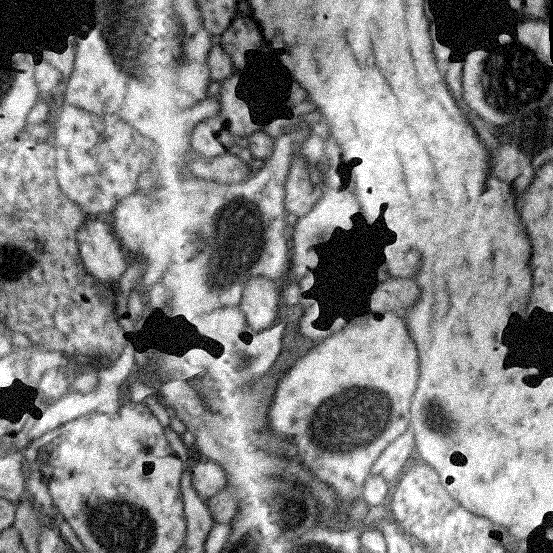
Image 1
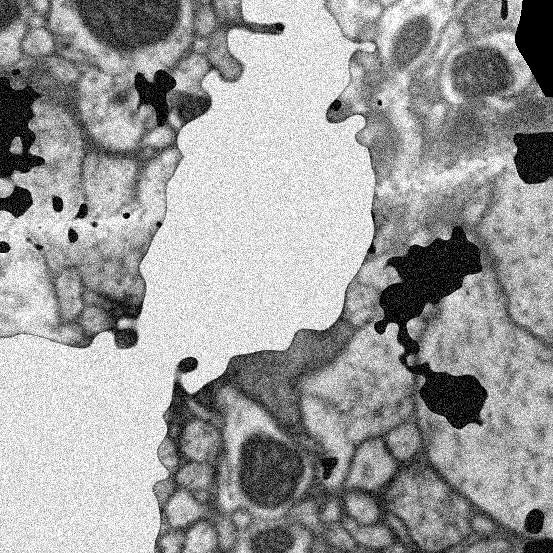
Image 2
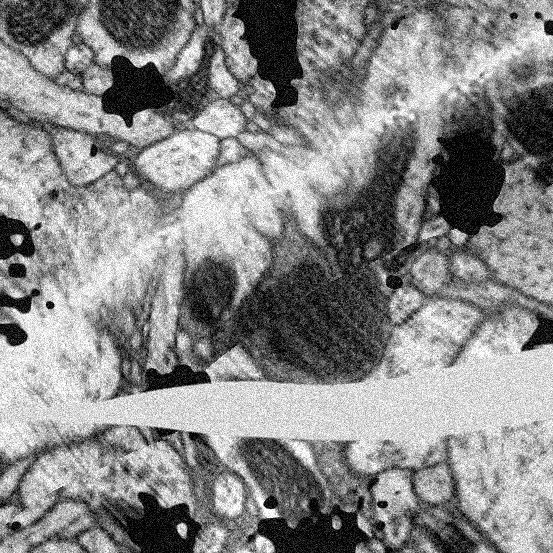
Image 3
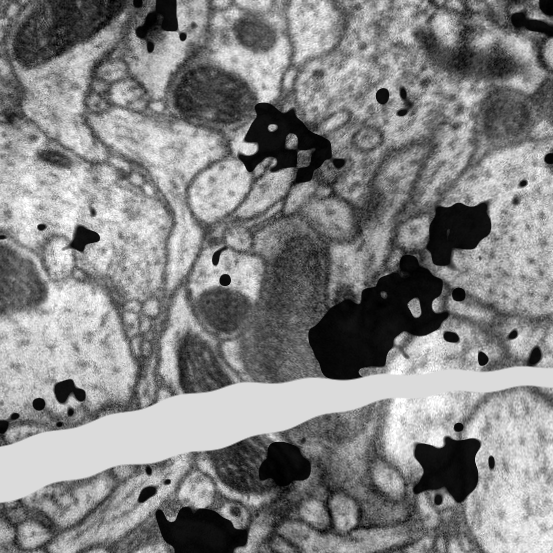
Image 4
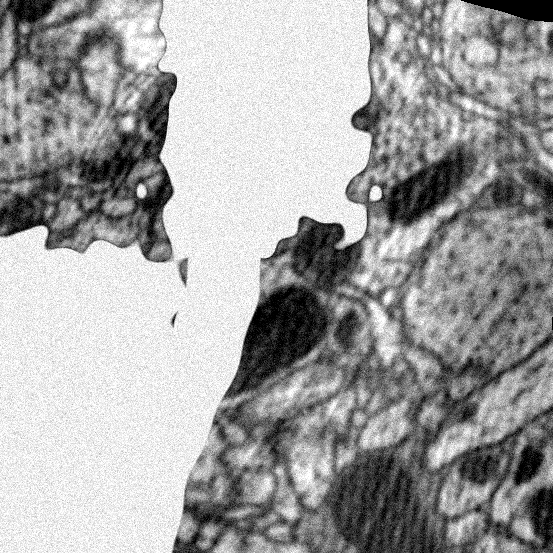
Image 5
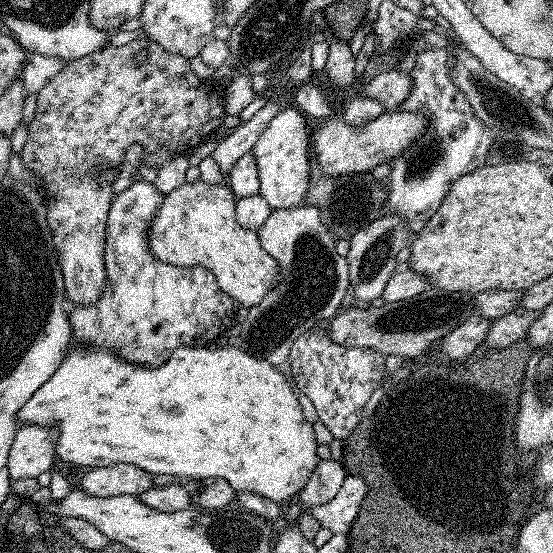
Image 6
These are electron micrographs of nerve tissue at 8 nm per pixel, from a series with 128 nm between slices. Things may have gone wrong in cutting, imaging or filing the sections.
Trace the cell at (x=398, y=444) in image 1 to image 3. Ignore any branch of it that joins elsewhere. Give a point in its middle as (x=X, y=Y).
(x=434, y=486)

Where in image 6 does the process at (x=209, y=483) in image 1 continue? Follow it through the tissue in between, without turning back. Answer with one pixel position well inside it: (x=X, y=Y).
(x=214, y=494)

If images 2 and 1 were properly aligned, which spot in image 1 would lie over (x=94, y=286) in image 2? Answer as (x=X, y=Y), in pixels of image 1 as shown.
(x=79, y=345)

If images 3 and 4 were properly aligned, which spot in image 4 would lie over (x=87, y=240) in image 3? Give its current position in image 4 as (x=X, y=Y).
(x=106, y=233)

